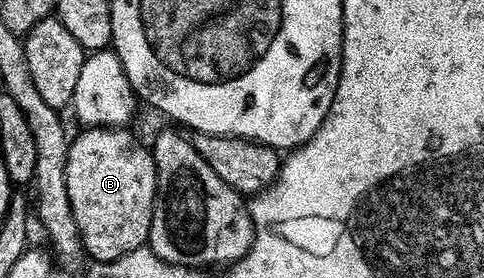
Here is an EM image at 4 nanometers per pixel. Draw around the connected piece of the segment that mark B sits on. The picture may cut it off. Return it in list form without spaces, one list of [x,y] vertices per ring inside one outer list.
[[[126,127],[83,128],[82,134],[70,141],[70,150],[66,153],[68,203],[82,236],[83,250],[96,261],[115,261],[120,255],[128,255],[128,251],[143,248],[150,235],[154,201],[158,198],[156,163],[151,146],[130,131]]]

